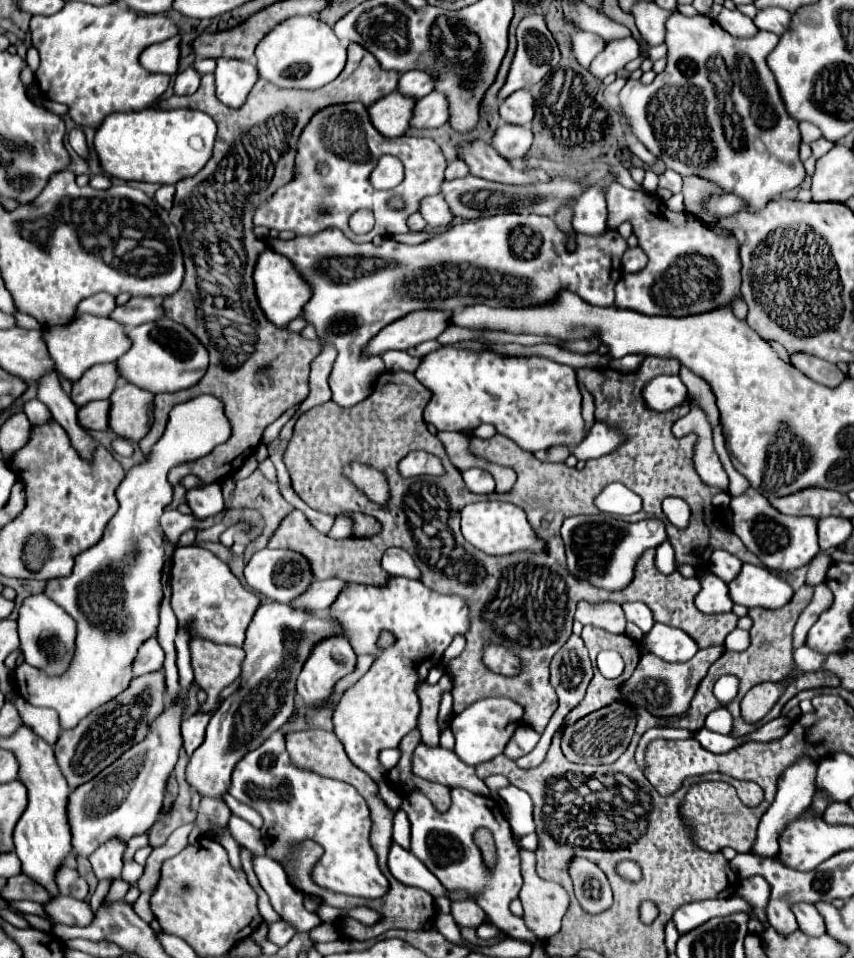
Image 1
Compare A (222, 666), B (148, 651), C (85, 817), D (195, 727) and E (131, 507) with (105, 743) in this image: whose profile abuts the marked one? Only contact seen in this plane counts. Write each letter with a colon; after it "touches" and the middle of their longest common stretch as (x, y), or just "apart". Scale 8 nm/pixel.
A: apart
B: touches (147, 673)
C: touches (125, 751)
D: apart
E: touches (100, 705)

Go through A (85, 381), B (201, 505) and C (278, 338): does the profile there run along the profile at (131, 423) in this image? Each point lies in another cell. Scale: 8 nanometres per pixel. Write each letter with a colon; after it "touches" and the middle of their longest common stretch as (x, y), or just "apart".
A: touches (112, 390)
B: apart
C: touches (150, 418)

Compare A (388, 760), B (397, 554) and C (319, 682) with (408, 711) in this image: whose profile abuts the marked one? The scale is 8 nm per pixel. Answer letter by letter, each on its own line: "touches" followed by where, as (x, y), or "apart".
A: touches (378, 758)
B: touches (404, 576)
C: touches (350, 644)

